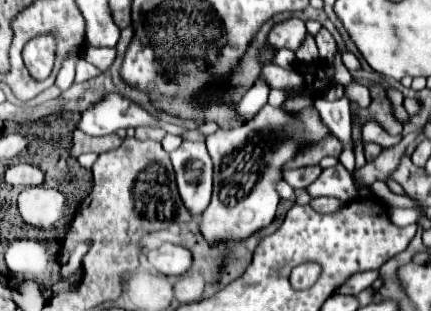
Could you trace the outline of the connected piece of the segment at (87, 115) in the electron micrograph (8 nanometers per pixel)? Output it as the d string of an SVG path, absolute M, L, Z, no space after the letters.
M117 93L105 95L103 101L83 111L77 123L77 129L81 129L89 137L101 137L121 127L127 129L127 127L139 127L139 125L159 125L159 127L165 127L169 133L179 133L175 131L175 125L159 121L157 117L151 117L145 109L141 109L133 101Z

